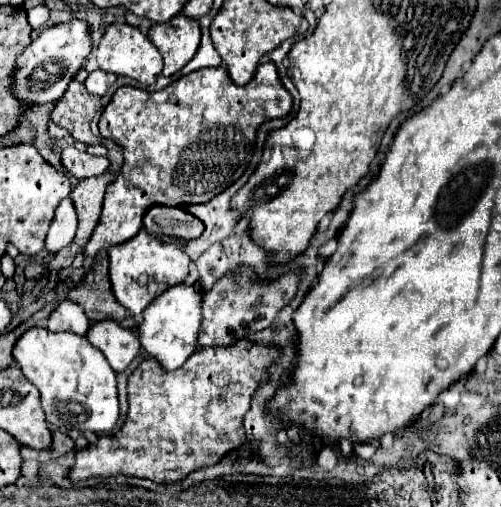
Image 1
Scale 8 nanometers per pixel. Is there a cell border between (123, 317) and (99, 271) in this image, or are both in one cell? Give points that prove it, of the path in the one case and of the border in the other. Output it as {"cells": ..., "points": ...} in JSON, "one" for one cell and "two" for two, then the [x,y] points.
{"cells":"one","points":[[116,310]]}

